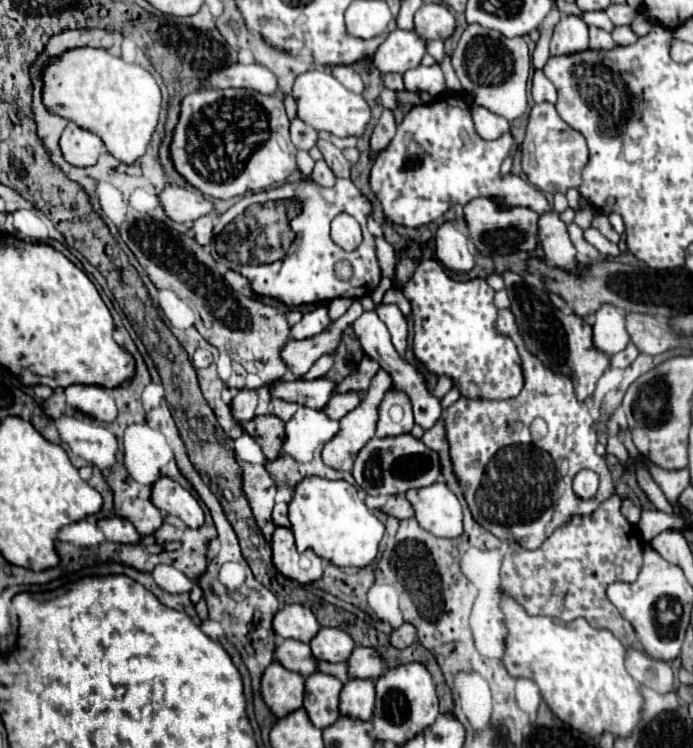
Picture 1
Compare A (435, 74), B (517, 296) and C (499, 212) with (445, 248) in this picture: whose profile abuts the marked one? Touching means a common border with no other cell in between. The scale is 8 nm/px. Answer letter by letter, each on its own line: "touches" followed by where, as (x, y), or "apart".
A: apart
B: apart
C: touches (469, 240)

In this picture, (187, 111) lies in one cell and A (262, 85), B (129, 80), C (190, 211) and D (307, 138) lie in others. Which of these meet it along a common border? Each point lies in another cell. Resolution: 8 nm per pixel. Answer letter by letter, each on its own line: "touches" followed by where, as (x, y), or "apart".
A: touches (242, 87)
B: apart
C: touches (206, 196)
D: touches (290, 137)

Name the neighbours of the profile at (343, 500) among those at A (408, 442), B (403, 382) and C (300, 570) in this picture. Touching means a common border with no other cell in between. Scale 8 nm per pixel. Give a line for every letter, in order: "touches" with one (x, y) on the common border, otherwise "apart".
A: touches (359, 488)
B: apart
C: touches (303, 551)

